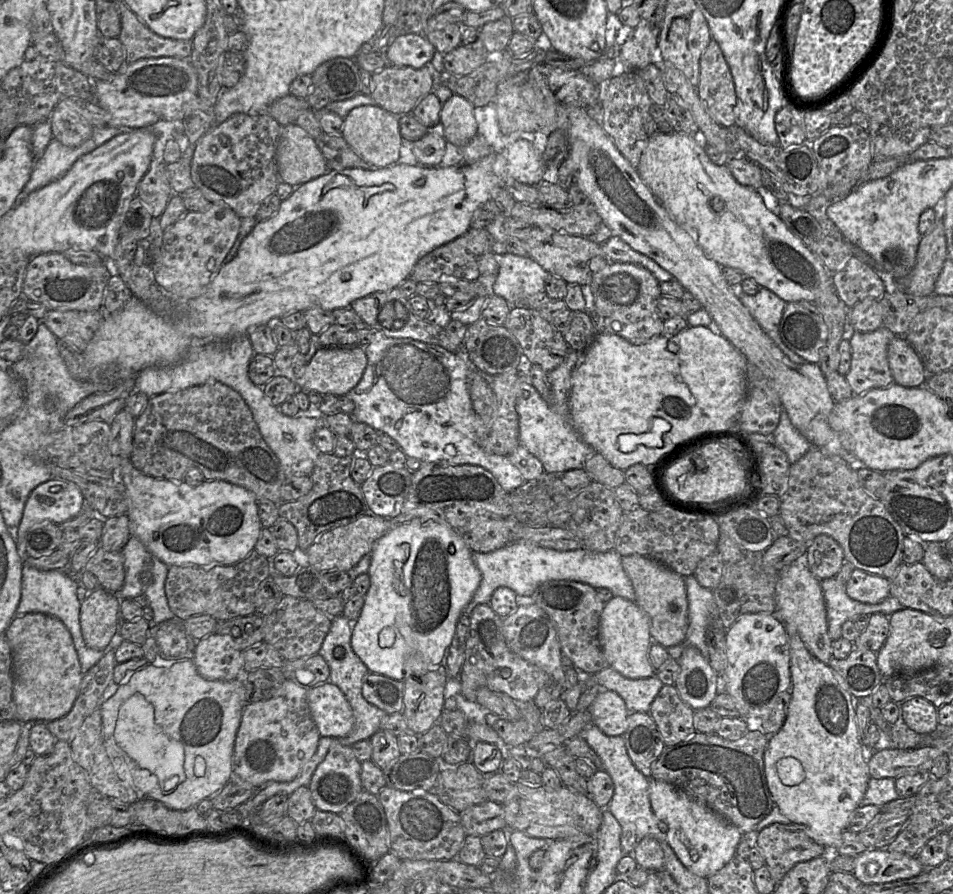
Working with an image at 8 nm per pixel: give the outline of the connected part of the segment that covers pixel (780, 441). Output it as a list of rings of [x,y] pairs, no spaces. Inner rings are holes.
[[[784,409],[773,436],[775,446],[785,452],[790,465],[797,462],[812,447],[811,443],[793,426]]]

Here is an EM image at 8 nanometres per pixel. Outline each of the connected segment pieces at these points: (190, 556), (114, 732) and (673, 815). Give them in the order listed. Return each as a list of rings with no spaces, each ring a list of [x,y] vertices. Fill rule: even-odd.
[[[123,458],[121,460],[120,470],[127,496],[126,516],[129,519],[131,536],[139,539],[153,556],[164,562],[169,567],[199,566],[204,569],[209,569],[215,566],[233,565],[246,558],[251,551],[255,550],[255,544],[259,538],[262,526],[258,516],[257,498],[247,489],[222,480],[204,480],[198,486],[190,486],[185,481],[176,482],[156,479],[143,474],[133,467],[130,458]]]
[[[164,660],[148,663],[130,674],[116,692],[100,704],[102,733],[106,752],[117,776],[128,785],[139,791],[145,798],[161,802],[172,810],[187,810],[195,807],[200,801],[211,798],[233,778],[233,752],[236,734],[240,725],[242,711],[247,704],[246,688],[242,678],[230,681],[211,681],[203,678],[193,660]]]
[[[649,779],[651,809],[657,819],[666,824],[667,842],[681,863],[703,878],[723,868],[736,855],[736,848],[744,833],[685,791],[664,781]]]

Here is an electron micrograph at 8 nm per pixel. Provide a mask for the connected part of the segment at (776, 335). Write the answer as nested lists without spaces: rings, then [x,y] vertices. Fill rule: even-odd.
[[[762,287],[755,295],[747,295],[742,292],[739,299],[776,346],[792,362],[796,364],[806,363],[802,357],[790,350],[780,337],[779,324],[786,307],[785,301]]]

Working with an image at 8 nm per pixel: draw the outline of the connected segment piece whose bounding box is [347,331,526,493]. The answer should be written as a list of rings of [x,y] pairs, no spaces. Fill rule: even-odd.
[[[374,331],[372,341],[366,347],[363,347],[363,350],[367,358],[366,369],[359,383],[347,393],[347,396],[355,404],[354,411],[352,415],[350,415],[354,421],[365,423],[376,431],[381,431],[387,434],[399,444],[400,450],[407,457],[419,460],[421,463],[435,463],[443,466],[457,466],[463,464],[480,466],[489,471],[498,481],[502,489],[507,493],[513,492],[526,482],[520,471],[510,462],[507,456],[490,454],[484,451],[475,441],[474,420],[476,413],[472,407],[472,402],[468,391],[468,376],[472,370],[476,369],[472,367],[472,364],[467,359],[463,345],[460,352],[455,354],[438,345],[432,345],[410,338],[390,338],[386,337],[381,331]]]

